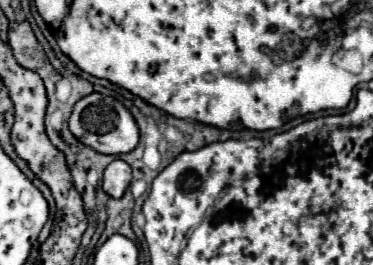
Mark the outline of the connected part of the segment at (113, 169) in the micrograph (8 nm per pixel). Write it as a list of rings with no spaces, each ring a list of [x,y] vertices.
[[[114,160],[108,164],[108,168],[104,170],[104,180],[102,180],[102,188],[108,196],[112,198],[120,198],[128,184],[132,180],[132,170],[124,160]]]

